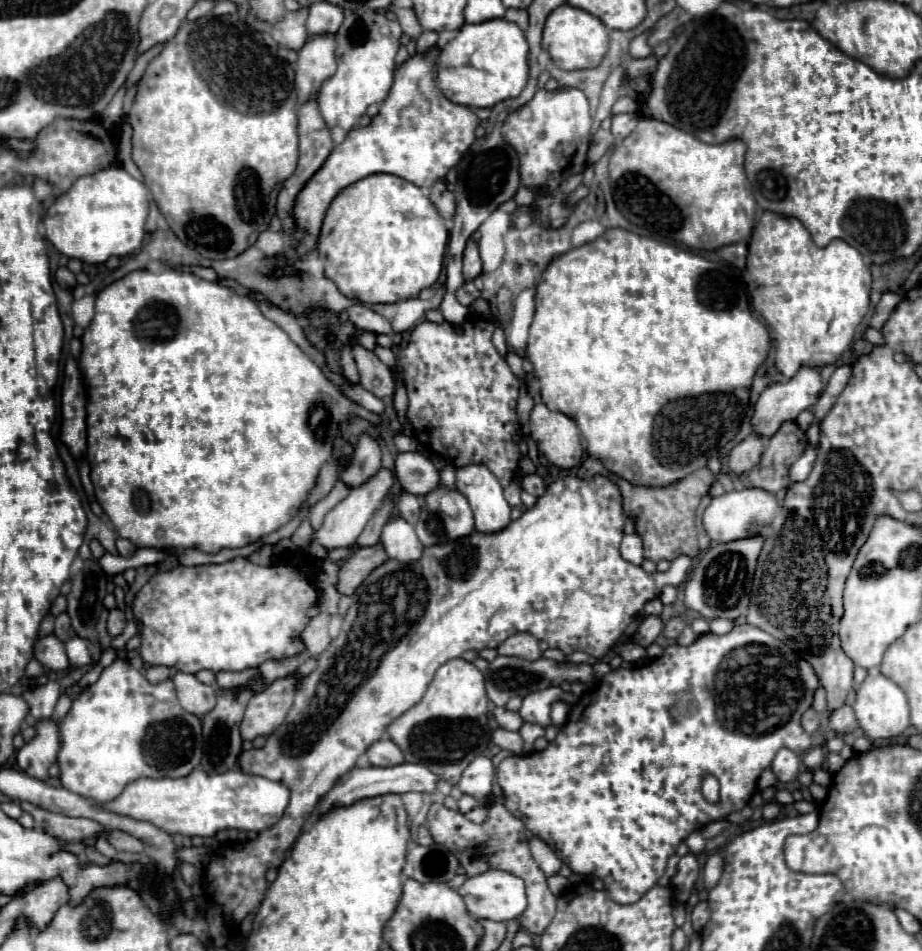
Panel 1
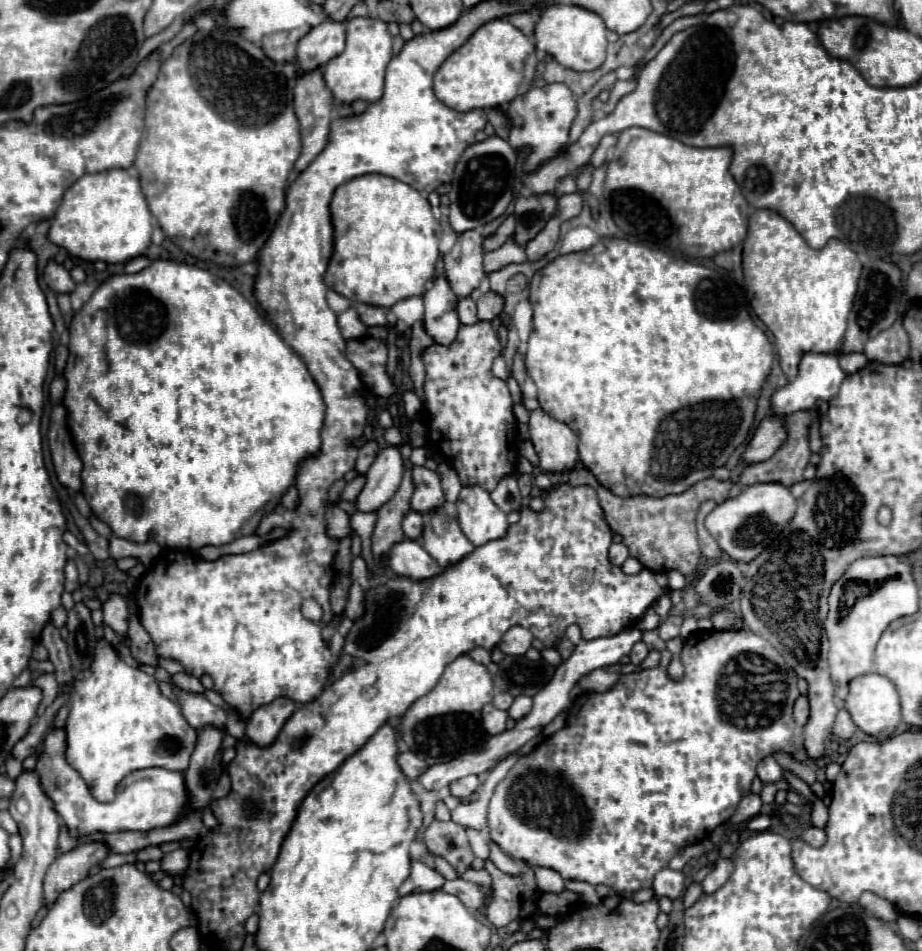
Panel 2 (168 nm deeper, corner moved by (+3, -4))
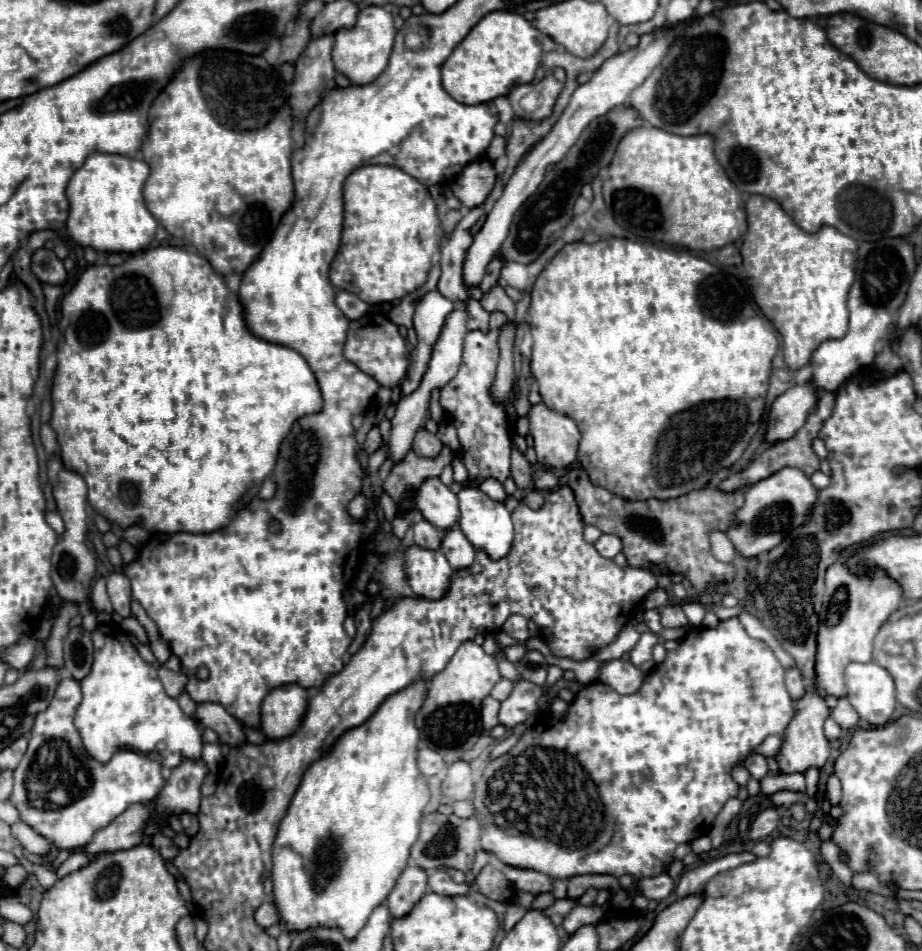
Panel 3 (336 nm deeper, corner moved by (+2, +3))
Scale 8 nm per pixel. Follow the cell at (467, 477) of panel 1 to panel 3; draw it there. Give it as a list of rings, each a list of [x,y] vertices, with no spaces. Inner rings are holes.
[[[465,486],[459,492],[459,510],[461,510],[461,520],[459,520],[459,528],[463,528],[463,534],[467,536],[467,540],[471,540],[471,544],[477,550],[487,552],[487,556],[491,560],[501,560],[503,556],[507,556],[511,542],[513,542],[513,522],[511,522],[511,514],[507,512],[503,502],[495,502],[489,496],[485,496],[481,490],[473,488],[473,486]]]

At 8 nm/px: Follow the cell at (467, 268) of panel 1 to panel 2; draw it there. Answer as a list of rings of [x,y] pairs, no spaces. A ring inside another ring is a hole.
[[[466,231],[458,237],[454,249],[444,257],[446,277],[458,297],[468,297],[482,281],[482,237],[478,231]]]

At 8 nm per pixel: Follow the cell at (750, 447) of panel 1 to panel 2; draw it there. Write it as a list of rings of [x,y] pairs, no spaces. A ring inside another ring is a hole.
[[[766,417],[752,435],[750,443],[746,445],[742,459],[746,463],[762,463],[774,455],[774,451],[784,443],[786,431],[780,417]]]

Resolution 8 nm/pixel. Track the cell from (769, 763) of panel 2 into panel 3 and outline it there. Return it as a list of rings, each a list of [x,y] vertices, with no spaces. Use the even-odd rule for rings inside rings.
[[[751,754],[751,756],[743,762],[743,766],[749,770],[751,778],[755,778],[755,780],[761,780],[761,778],[767,776],[767,772],[769,772],[767,760],[765,760],[765,756],[761,756],[761,754]]]

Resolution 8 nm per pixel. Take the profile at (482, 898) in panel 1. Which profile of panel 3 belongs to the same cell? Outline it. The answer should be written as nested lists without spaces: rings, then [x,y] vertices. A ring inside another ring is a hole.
[[[433,870],[431,876],[429,876],[429,880],[427,880],[427,888],[431,892],[443,894],[443,896],[467,894],[467,884],[455,884],[445,870]]]

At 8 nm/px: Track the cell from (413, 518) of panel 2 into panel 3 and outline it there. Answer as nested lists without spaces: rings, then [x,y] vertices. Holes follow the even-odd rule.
[[[419,520],[413,526],[413,532],[415,532],[415,544],[419,544],[421,548],[439,548],[439,540],[443,538],[443,532],[433,524],[429,524],[427,520]]]

